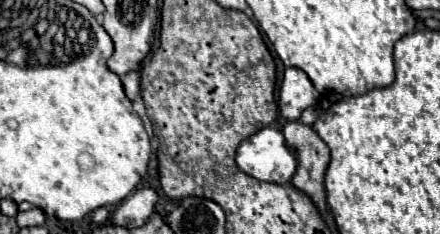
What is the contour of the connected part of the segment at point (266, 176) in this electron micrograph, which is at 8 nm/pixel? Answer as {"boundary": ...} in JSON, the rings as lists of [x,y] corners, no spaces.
{"boundary":[[[266,127],[240,143],[236,165],[260,181],[286,185],[296,173],[296,153],[278,129]]]}

